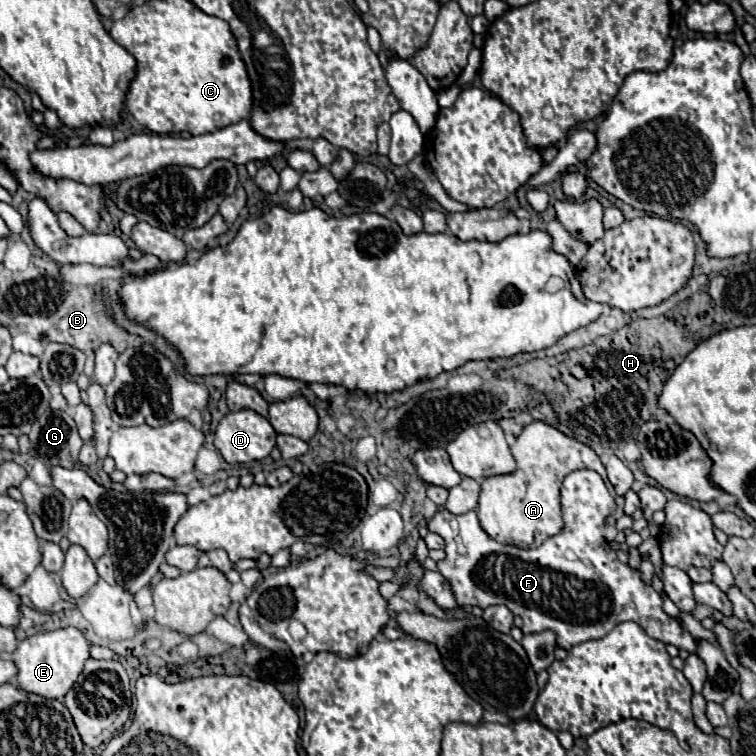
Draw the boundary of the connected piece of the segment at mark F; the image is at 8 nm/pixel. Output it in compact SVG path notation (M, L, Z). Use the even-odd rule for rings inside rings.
M587 469L569 473L561 485L561 509L563 509L565 529L559 535L549 537L541 547L527 549L527 551L517 549L513 545L503 545L493 537L489 537L481 529L475 511L469 511L465 515L453 515L447 509L439 509L429 521L429 531L441 535L445 541L447 557L439 561L437 567L439 567L439 573L451 583L457 603L481 607L481 609L487 609L491 605L505 605L507 609L511 609L513 615L519 615L523 619L523 627L521 627L523 635L551 629L557 635L557 647L565 651L569 651L573 645L605 637L615 625L623 621L633 621L649 637L659 639L667 645L675 645L677 649L687 649L689 653L695 653L697 641L691 637L691 633L685 627L679 625L677 619L669 617L661 609L659 593L651 585L645 585L641 581L639 571L633 571L629 565L623 565L617 559L617 549L605 545L609 541L605 535L605 517L615 513L617 507L603 479L595 471L587 471Z

